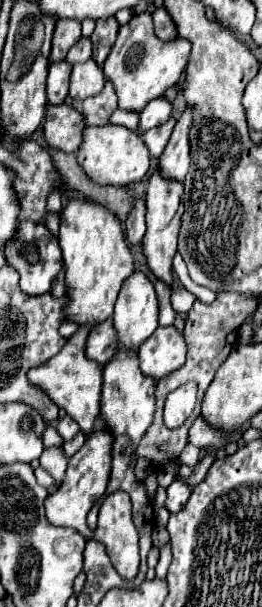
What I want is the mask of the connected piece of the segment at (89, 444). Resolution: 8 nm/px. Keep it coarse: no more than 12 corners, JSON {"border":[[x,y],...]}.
{"border":[[94,432],[48,496],[48,520],[86,538],[106,492],[110,434]]}

